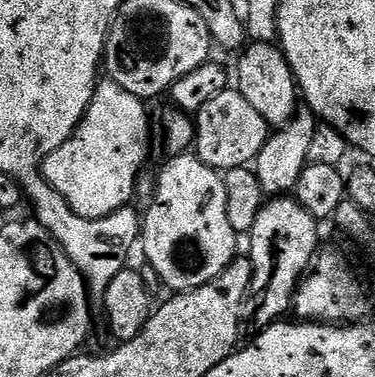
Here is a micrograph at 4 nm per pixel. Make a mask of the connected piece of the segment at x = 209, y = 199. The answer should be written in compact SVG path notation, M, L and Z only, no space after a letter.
M192 152L168 158L170 161L161 169L157 177L157 190L153 193L153 202L149 210L144 210L140 248L145 248L145 257L157 277L173 293L186 293L192 289L211 283L238 256L237 234L227 219L227 191L224 176L218 170L205 165Z

